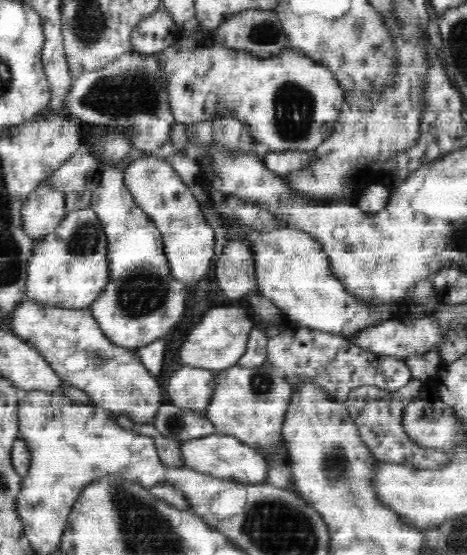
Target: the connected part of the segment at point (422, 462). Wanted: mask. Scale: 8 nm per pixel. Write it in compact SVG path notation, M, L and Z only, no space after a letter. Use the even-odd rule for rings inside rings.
M412 378L403 388L395 392L387 392L376 386L363 385L351 390L347 400L344 402L345 408L353 421L357 423L357 430L360 437L371 447L373 454L379 462L399 464L408 469L439 468L445 464L448 455L429 447L421 447L409 439L409 435L403 429L403 412L405 406L419 396L419 390L425 388L425 382L421 379Z

